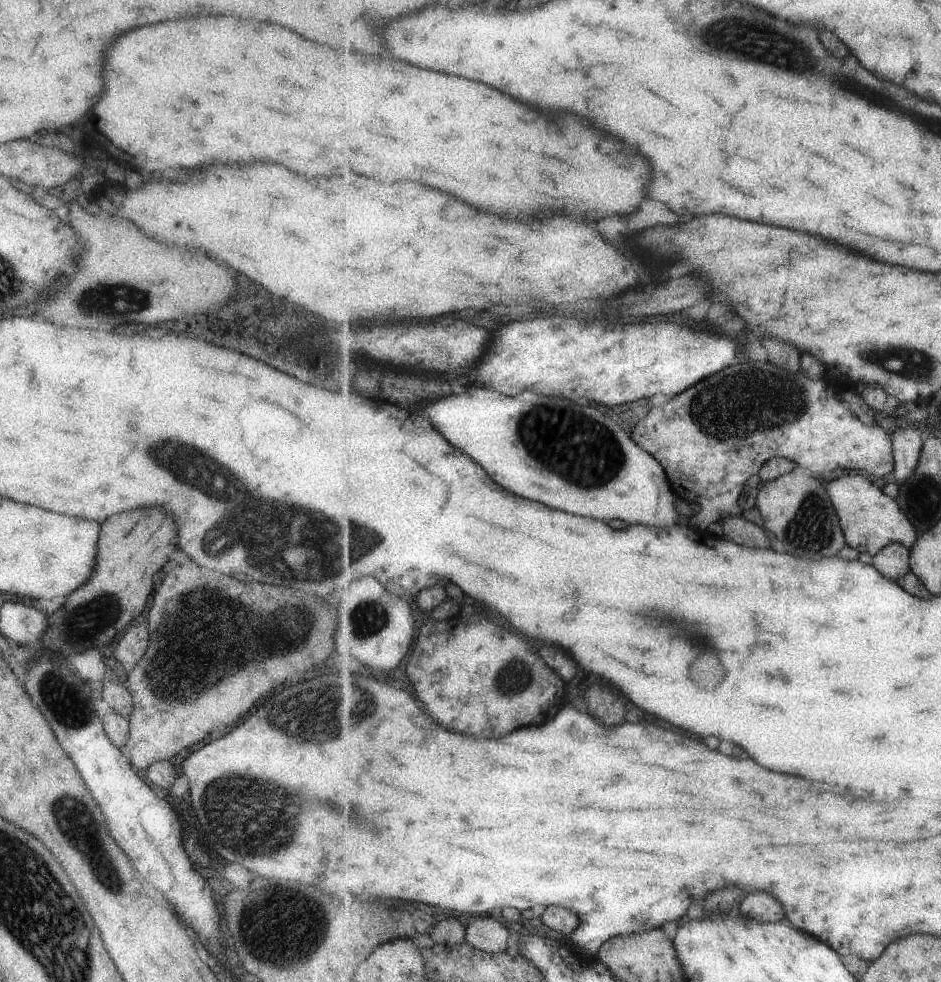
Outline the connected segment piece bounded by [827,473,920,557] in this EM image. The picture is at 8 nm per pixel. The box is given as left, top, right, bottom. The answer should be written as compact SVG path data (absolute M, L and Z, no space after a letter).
M864 473L847 474L839 477L827 484L827 490L831 496L831 500L838 512L841 528L843 529L847 545L860 552L867 552L872 557L877 556L883 548L888 547L889 544L905 544L909 550L913 550L913 546L917 544L920 533L916 530L912 520L905 514L896 498L890 498L881 490L877 488Z

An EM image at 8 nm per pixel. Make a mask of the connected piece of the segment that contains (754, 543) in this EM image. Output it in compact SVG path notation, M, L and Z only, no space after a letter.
M742 514L737 516L723 516L723 526L727 536L747 548L773 548L771 538L763 526L757 526L746 520Z

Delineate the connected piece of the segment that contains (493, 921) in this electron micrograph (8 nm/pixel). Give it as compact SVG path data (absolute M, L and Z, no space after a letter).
M483 916L471 919L466 925L467 941L479 950L503 954L507 950L509 930L502 919Z

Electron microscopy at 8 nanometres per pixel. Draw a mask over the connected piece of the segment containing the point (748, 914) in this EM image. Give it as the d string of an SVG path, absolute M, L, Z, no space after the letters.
M767 892L749 894L741 904L741 912L738 913L751 920L759 918L759 922L765 922L765 924L786 919L783 904L773 894L767 894Z

